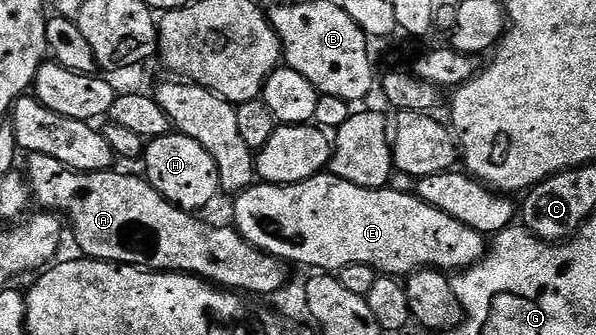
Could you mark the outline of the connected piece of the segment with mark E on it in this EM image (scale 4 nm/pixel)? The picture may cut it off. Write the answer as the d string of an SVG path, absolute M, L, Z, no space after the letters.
M330 173L286 185L260 182L234 196L233 226L257 249L288 265L300 263L303 267L315 267L311 269L319 273L338 273L345 265L369 265L387 277L406 277L424 269L459 273L483 260L489 243L480 231L461 225L461 221L449 217L449 213L441 213L441 209L433 209L418 194L391 190L365 189Z

